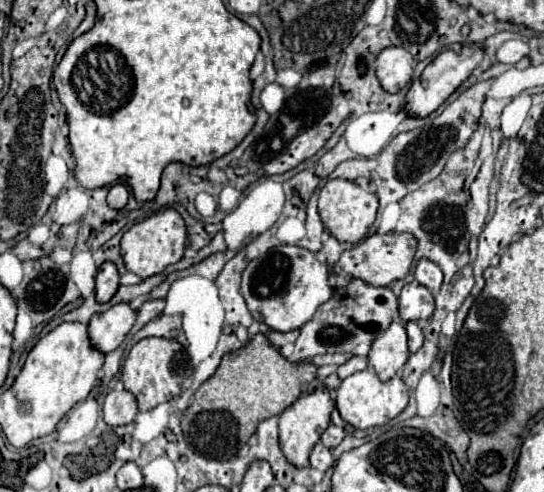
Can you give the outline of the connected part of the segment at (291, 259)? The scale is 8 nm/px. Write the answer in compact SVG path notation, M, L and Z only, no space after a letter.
M275 246L271 248L265 256L255 258L247 264L247 268L243 270L243 282L241 282L241 294L247 302L249 312L253 314L255 320L263 320L269 328L279 330L279 332L291 332L301 328L305 322L309 322L315 314L315 310L331 298L333 288L329 286L329 268L327 264L321 264L313 252L309 252L307 248L301 246Z

